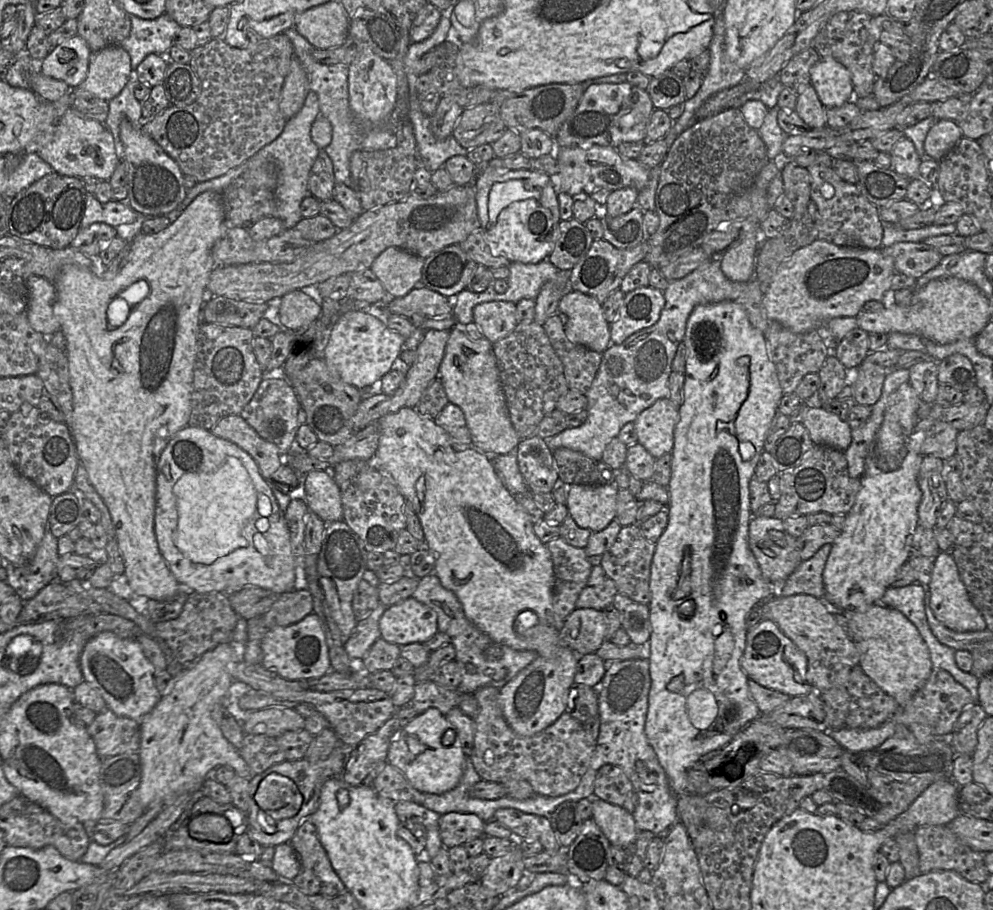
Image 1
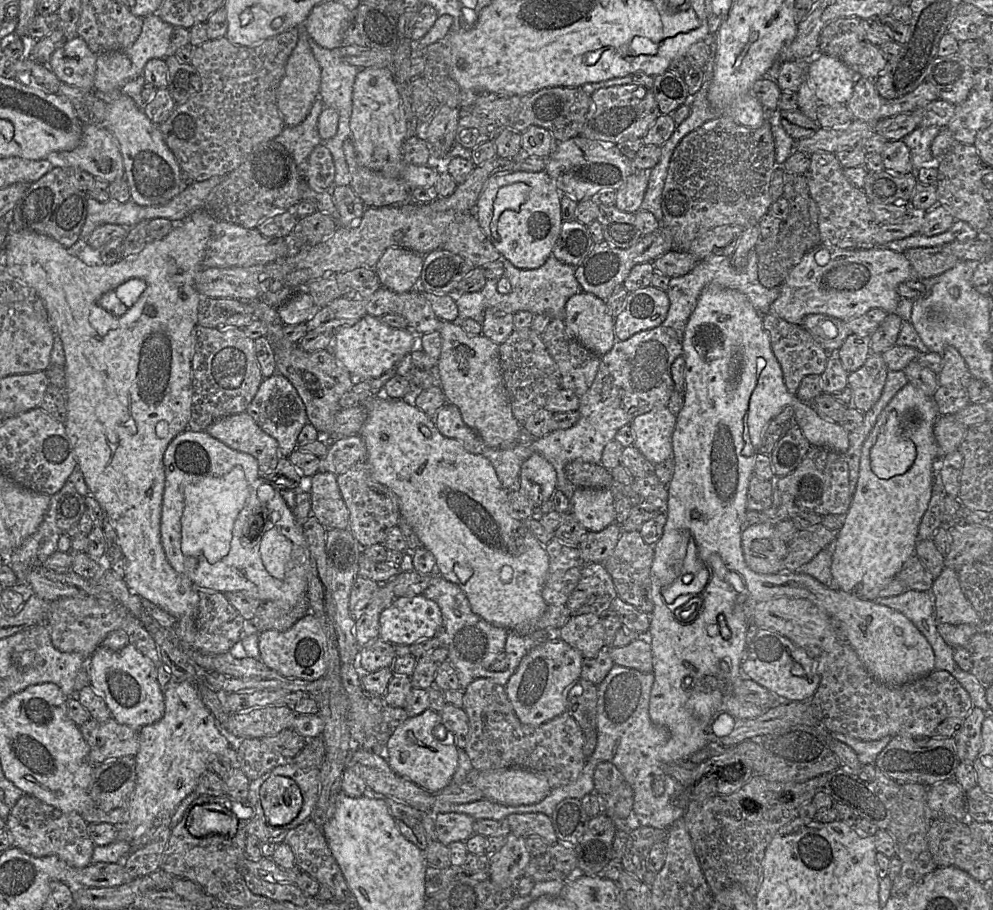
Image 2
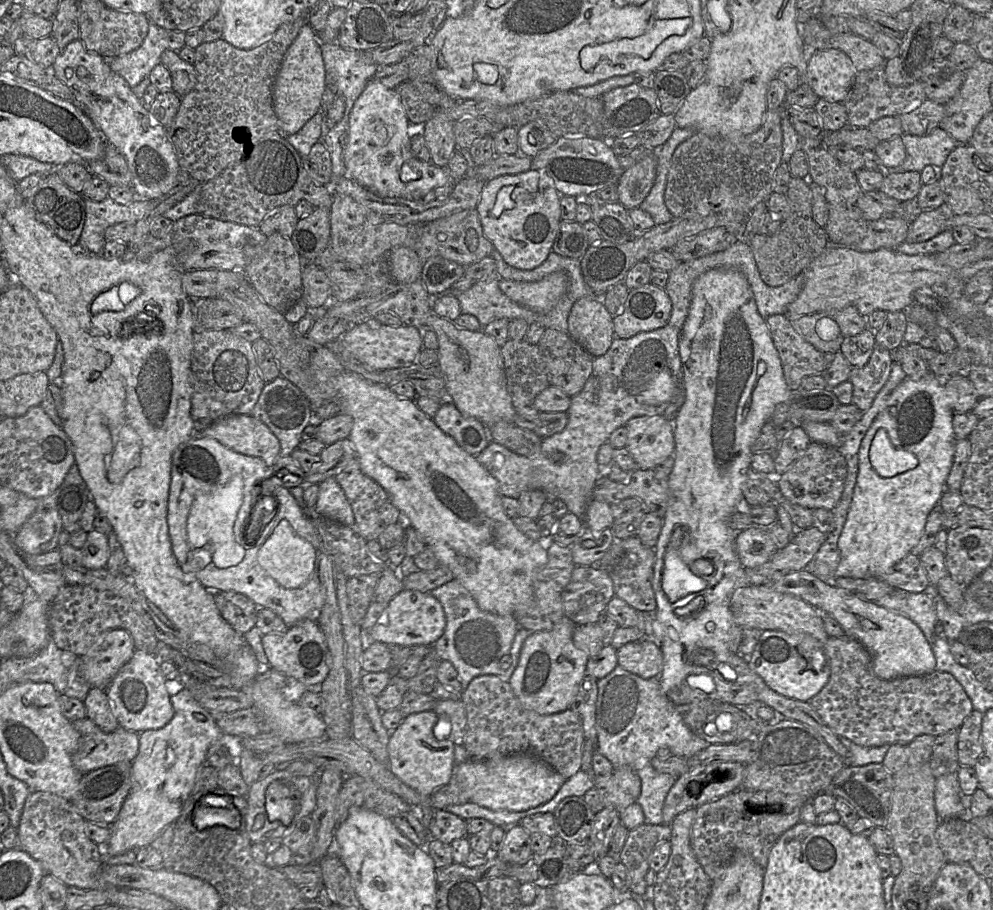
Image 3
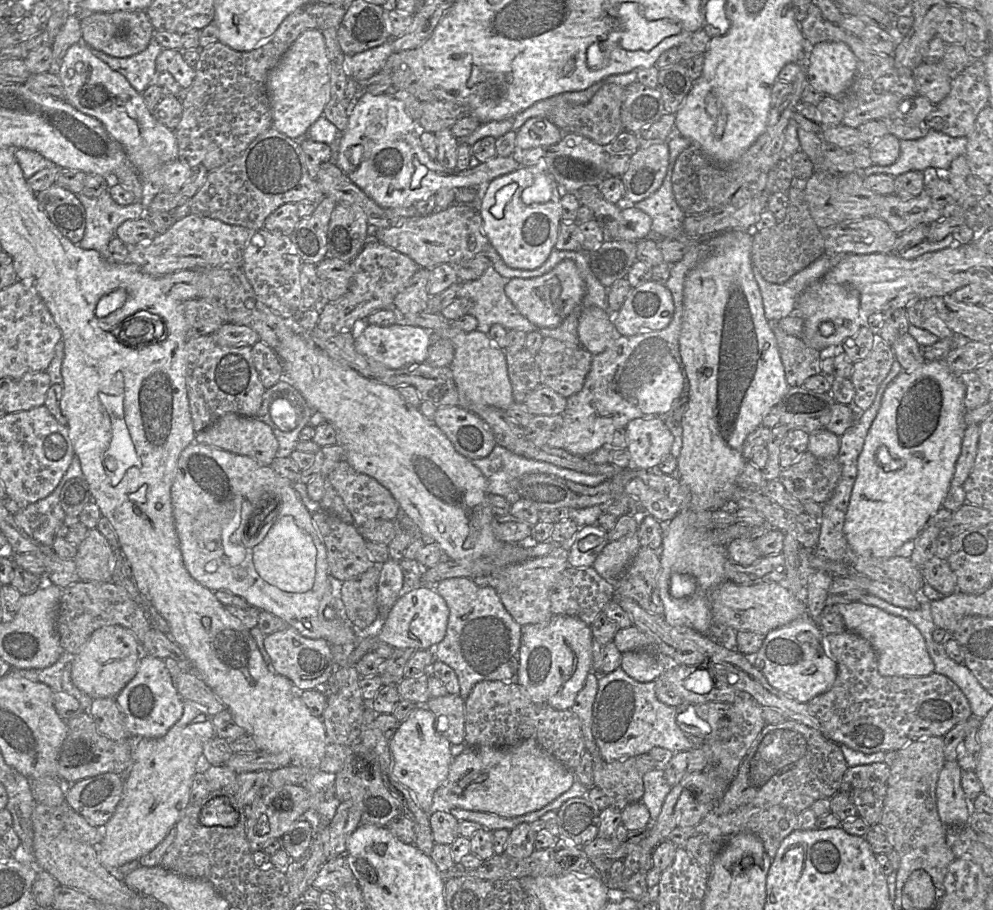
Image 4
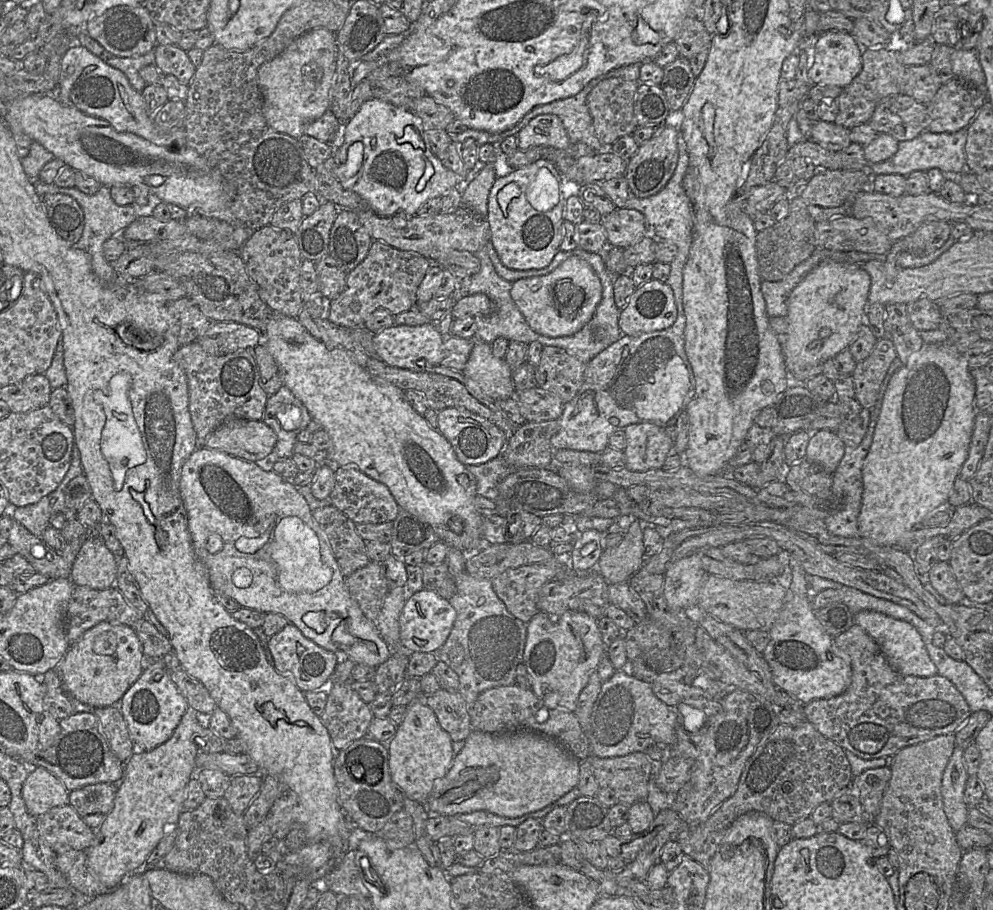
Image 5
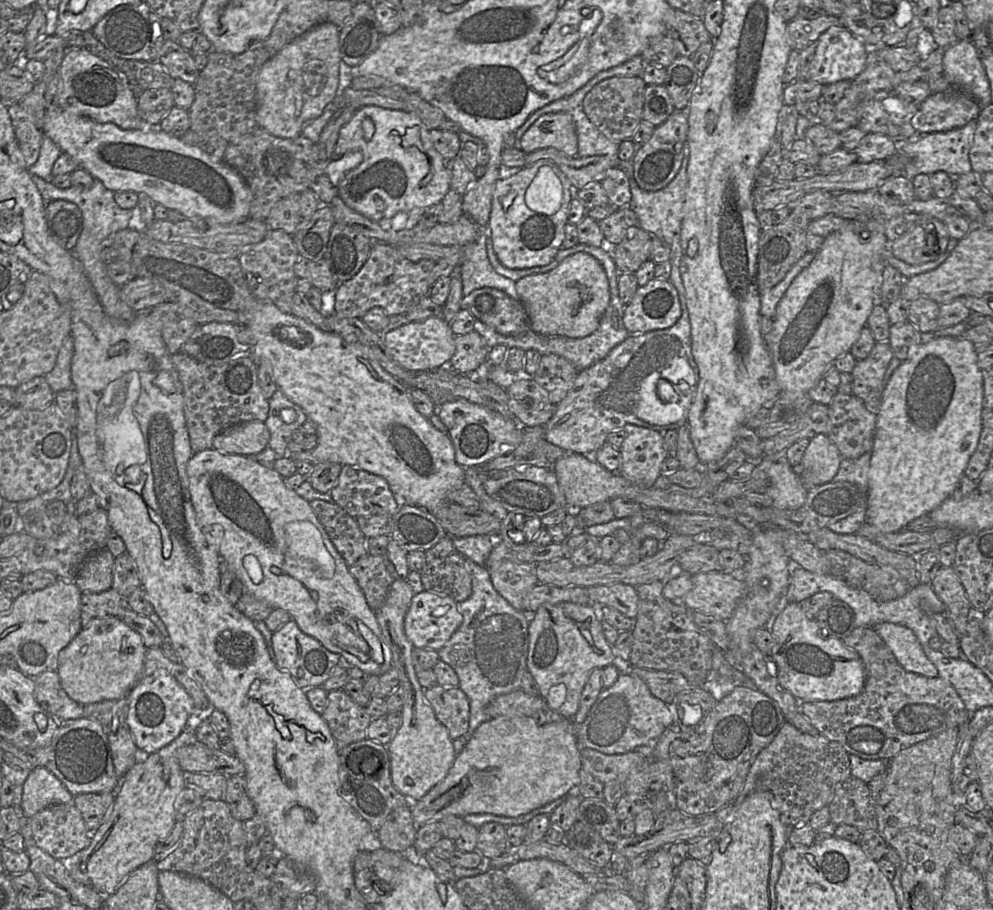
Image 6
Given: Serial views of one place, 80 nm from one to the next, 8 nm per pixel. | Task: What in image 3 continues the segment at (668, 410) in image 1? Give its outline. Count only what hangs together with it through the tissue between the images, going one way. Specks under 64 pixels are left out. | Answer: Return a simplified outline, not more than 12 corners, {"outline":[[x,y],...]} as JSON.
{"outline":[[663,415],[626,425],[627,450],[638,469],[674,455],[674,424]]}

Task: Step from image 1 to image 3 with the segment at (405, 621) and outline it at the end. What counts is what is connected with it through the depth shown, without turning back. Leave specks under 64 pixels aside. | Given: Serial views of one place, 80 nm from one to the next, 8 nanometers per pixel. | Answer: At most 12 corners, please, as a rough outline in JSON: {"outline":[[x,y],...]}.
{"outline":[[403,589],[366,644],[428,645],[443,635],[445,612],[430,592]]}

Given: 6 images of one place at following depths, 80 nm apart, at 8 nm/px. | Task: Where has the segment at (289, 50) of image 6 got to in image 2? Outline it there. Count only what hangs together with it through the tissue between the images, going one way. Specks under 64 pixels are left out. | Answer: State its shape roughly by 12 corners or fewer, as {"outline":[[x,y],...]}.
{"outline":[[303,27],[277,89],[288,127],[319,98],[321,68]]}

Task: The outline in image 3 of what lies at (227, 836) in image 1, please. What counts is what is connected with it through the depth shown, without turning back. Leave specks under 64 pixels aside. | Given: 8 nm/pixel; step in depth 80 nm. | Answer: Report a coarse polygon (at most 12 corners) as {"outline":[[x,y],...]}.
{"outline":[[207,794],[194,808],[199,831],[235,830],[240,812],[229,798]]}

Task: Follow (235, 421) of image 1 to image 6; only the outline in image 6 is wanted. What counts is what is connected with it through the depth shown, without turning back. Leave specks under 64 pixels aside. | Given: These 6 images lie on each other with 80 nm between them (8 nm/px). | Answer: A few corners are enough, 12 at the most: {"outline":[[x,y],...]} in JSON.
{"outline":[[264,422],[230,426],[213,449],[254,457],[269,443]]}

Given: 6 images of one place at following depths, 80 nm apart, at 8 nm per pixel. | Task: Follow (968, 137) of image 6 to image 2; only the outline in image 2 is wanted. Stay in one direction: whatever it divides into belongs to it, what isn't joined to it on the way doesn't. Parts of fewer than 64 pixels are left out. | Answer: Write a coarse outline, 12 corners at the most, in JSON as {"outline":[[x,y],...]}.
{"outline":[[917,127],[901,139],[914,173],[936,162],[931,144],[941,129]]}

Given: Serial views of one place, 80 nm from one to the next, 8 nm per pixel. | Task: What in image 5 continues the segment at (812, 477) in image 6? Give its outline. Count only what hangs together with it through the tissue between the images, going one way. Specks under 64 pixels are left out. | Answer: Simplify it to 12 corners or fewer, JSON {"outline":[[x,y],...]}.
{"outline":[[834,431],[811,433],[806,459],[834,474],[845,444]]}

